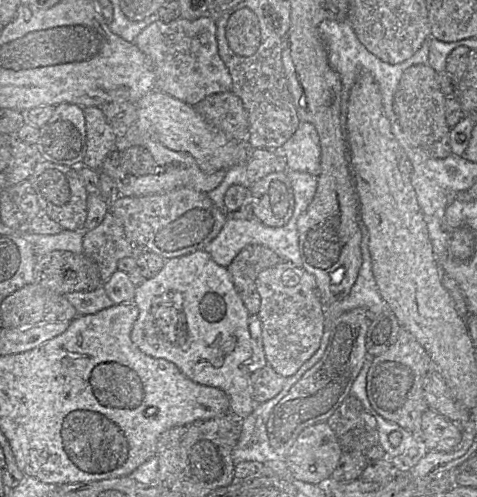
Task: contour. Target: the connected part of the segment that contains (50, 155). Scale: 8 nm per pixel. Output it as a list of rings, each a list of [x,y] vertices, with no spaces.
[[[69,103],[56,105],[51,118],[40,128],[38,147],[42,159],[67,166],[83,165],[87,151],[84,108]]]

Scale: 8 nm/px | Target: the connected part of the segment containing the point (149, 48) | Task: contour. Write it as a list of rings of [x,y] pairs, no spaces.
[[[210,16],[172,22],[160,19],[146,27],[134,43],[152,62],[154,89],[191,106],[207,96],[232,90],[232,77],[218,52],[217,24]]]

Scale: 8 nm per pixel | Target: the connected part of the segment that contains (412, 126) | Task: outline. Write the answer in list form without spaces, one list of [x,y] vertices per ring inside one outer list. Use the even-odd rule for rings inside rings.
[[[418,64],[406,69],[394,96],[394,112],[406,138],[414,148],[419,148],[432,158],[446,158],[452,154],[450,131],[445,116],[446,96],[441,91],[437,72],[428,64]]]

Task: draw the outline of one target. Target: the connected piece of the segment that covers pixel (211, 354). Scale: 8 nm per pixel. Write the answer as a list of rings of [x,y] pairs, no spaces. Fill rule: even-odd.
[[[198,250],[188,255],[166,260],[164,267],[153,278],[146,279],[135,289],[133,302],[139,309],[139,315],[131,331],[132,342],[145,354],[174,363],[189,379],[204,385],[221,389],[228,396],[230,415],[244,419],[255,408],[251,395],[250,372],[248,365],[252,357],[251,336],[248,328],[249,312],[238,295],[228,269],[218,265],[205,250]],[[158,311],[173,311],[178,318],[182,314],[182,323],[174,339],[179,345],[172,344],[167,339],[164,328],[158,329]]]

